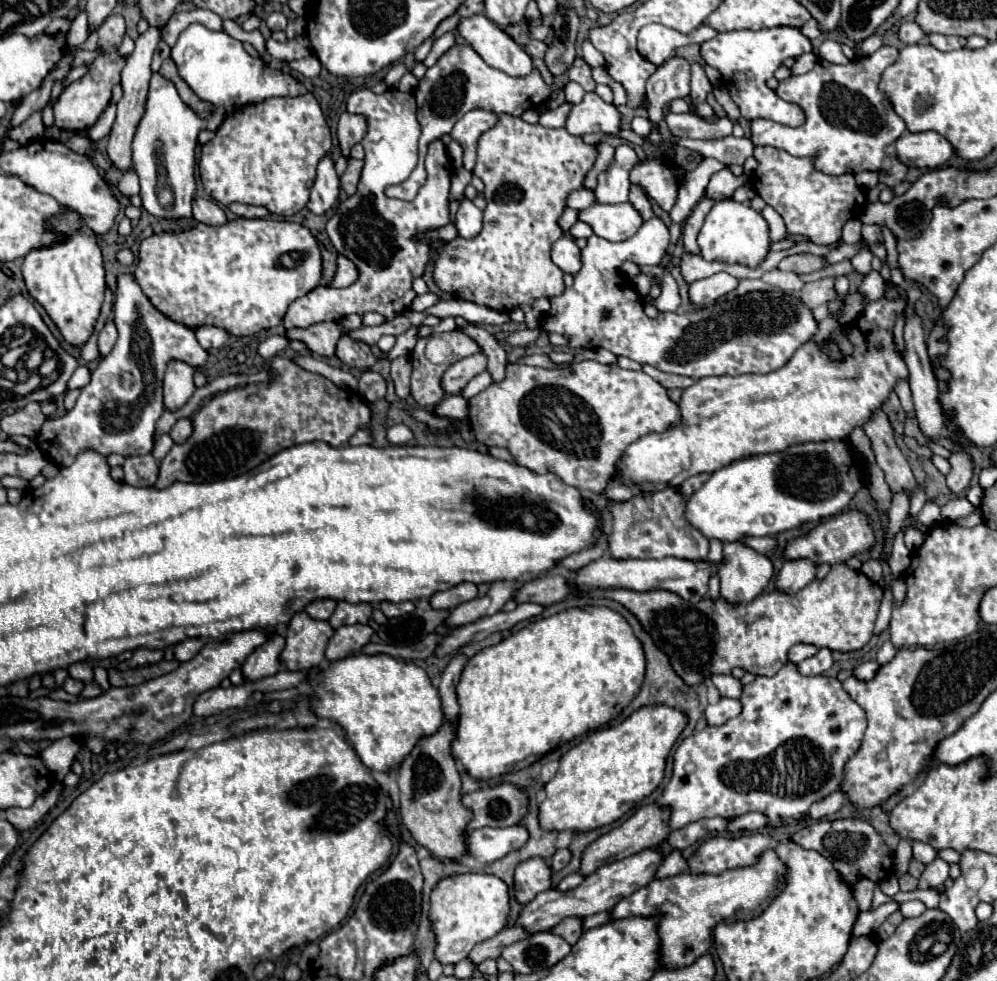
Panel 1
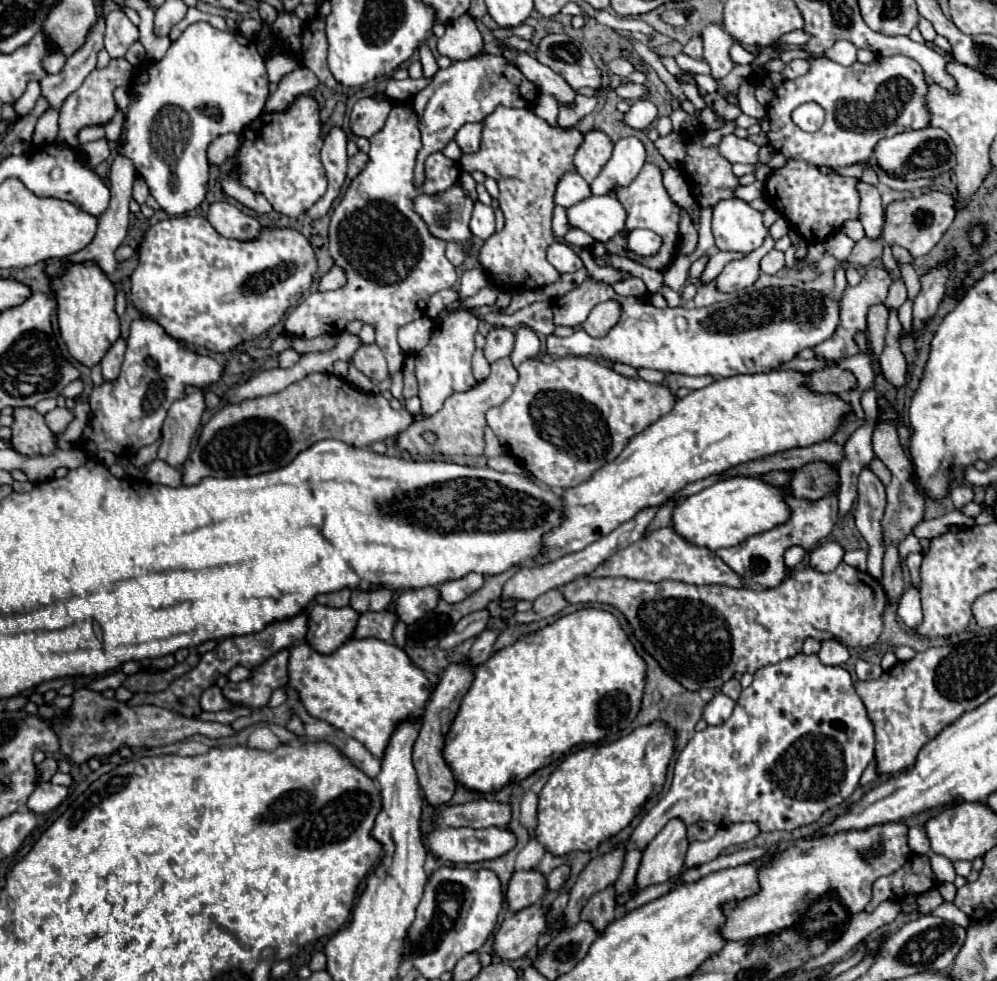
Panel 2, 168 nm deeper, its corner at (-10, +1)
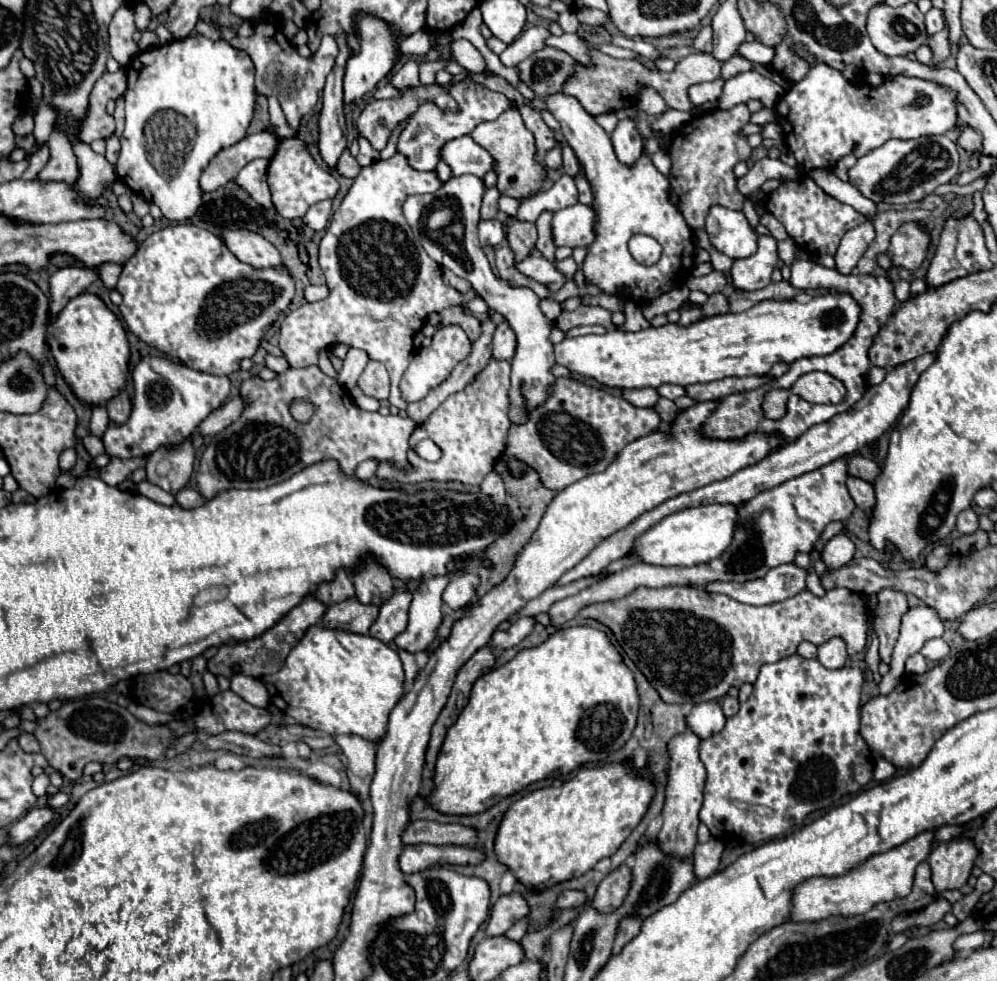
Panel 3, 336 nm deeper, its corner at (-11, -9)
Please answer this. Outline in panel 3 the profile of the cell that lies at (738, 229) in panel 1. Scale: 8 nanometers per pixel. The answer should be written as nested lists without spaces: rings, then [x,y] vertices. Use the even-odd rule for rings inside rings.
[[[723,206],[709,208],[705,220],[705,232],[715,250],[737,260],[755,254],[757,234],[749,226],[743,212],[729,210]]]

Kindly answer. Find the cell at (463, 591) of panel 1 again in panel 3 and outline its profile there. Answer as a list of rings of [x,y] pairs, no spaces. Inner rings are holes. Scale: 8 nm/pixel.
[[[457,572],[443,592],[443,602],[453,610],[467,606],[477,596],[479,576],[475,572]]]

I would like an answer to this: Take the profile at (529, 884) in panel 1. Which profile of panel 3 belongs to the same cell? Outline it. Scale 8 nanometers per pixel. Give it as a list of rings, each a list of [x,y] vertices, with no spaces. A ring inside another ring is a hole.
[[[507,894],[501,896],[489,914],[489,924],[485,928],[487,936],[501,936],[505,934],[515,922],[525,918],[529,914],[527,902],[523,900],[521,894]]]

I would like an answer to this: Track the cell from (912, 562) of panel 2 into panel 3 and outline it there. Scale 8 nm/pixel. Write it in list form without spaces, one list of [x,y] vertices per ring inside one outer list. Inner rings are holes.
[[[925,606],[909,608],[901,620],[899,640],[895,644],[893,660],[889,664],[891,670],[883,676],[879,684],[881,694],[891,694],[897,688],[903,676],[903,664],[909,656],[919,652],[927,640],[941,636],[943,636],[943,620],[939,620],[939,614],[933,608]]]

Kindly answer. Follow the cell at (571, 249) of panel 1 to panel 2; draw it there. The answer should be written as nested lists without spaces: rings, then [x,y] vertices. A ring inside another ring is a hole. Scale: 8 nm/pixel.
[[[554,242],[550,248],[548,248],[548,262],[560,272],[560,274],[566,274],[566,272],[576,272],[584,266],[584,262],[580,260],[580,256],[576,254],[576,250],[566,244],[566,242]]]

